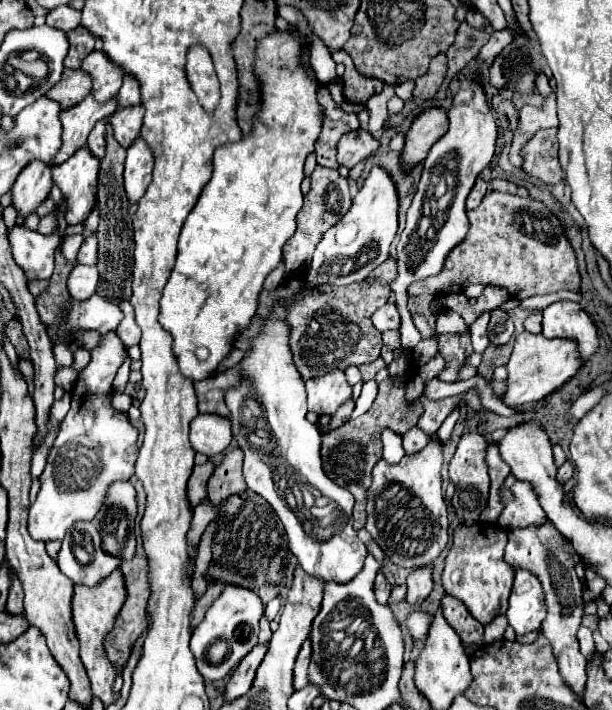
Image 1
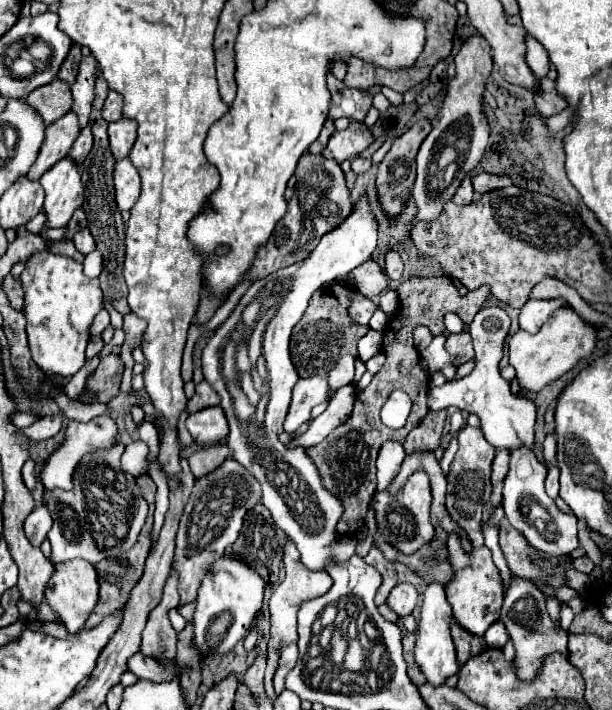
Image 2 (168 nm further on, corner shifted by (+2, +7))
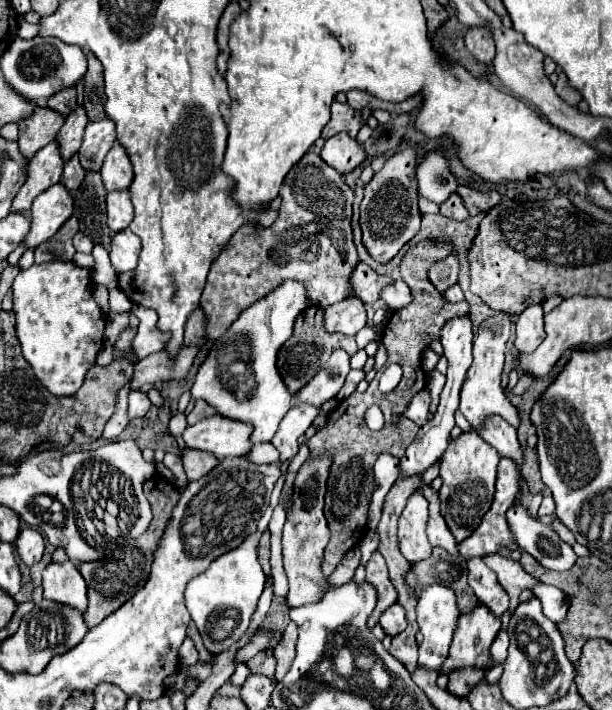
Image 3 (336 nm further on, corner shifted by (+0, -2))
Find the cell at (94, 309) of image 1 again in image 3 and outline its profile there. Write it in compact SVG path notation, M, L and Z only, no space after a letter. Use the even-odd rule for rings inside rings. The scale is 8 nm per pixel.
M74 262L34 264L16 276L12 292L16 334L26 362L54 396L74 394L82 386L86 372L96 364L106 324L106 316L92 298L90 270Z

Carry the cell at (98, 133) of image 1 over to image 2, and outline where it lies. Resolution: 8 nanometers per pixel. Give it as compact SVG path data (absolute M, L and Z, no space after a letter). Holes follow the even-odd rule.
M86 125L82 131L80 131L80 137L74 141L74 145L72 145L72 149L70 149L70 159L76 163L76 165L80 165L86 157L88 157L88 153L90 153L90 149L92 149L92 131L90 131L90 127Z

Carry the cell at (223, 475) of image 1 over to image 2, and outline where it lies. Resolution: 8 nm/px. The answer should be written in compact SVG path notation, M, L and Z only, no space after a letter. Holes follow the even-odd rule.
M212 445L212 447L206 447L206 449L192 453L188 463L190 463L194 477L204 477L210 471L214 471L228 455L230 455L228 445Z

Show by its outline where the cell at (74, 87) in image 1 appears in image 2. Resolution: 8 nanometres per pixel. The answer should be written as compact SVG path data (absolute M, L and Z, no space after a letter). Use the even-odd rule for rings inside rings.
M54 79L52 83L32 91L26 97L26 103L30 107L34 107L34 111L38 111L40 117L44 117L46 125L50 125L70 111L70 107L72 107L70 85L66 85L60 79Z

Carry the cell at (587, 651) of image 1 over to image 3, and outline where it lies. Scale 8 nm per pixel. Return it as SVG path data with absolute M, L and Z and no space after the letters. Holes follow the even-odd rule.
M540 584L540 586L534 586L532 588L532 594L542 600L542 608L546 612L546 616L552 620L552 622L562 622L566 618L566 612L568 612L568 600L566 600L566 594L556 588L556 586L550 586L550 584Z

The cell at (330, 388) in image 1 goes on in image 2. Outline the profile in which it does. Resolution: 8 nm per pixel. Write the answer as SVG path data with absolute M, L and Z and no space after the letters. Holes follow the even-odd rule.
M308 377L300 379L292 391L292 403L284 421L284 431L294 433L302 423L310 419L310 411L314 405L324 403L328 395L328 379L326 377Z

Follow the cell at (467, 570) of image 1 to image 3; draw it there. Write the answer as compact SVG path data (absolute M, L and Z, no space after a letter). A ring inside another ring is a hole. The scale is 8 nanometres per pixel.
M476 604L476 608L470 612L462 612L450 644L450 656L446 660L446 666L442 666L442 672L448 674L450 670L464 666L490 668L488 650L500 626L500 618L484 604Z

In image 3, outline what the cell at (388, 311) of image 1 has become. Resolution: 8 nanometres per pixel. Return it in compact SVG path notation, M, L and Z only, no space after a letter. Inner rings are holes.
M348 298L338 304L324 308L326 312L326 330L342 332L348 336L358 334L366 326L366 308L358 298Z

